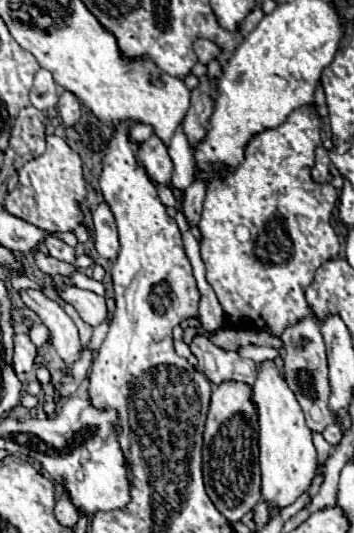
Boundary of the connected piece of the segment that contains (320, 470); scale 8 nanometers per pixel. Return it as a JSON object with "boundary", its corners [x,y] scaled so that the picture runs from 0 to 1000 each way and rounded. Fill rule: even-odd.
{"boundary":[[[895,867],[895,889],[890,889],[890,897],[884,897],[884,904],[879,904],[873,919],[867,919],[873,934],[884,934],[901,923],[901,916],[912,908],[912,897],[918,897],[918,867]]]}

